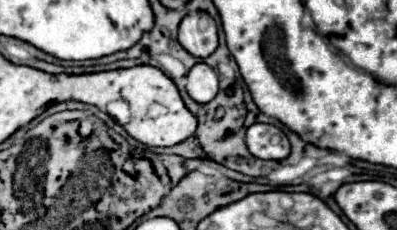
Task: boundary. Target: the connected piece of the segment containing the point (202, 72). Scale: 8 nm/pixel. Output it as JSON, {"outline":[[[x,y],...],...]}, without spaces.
{"outline":[[[196,63],[188,73],[186,91],[198,103],[212,101],[218,93],[218,75],[216,75],[216,71],[206,63]]]}

